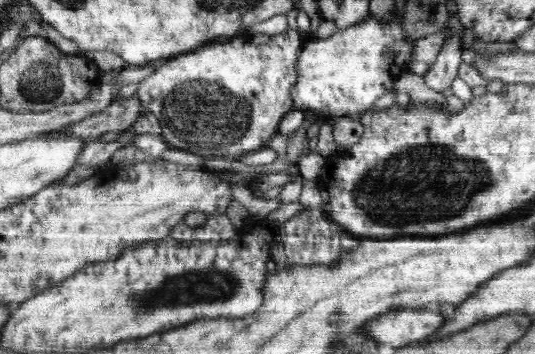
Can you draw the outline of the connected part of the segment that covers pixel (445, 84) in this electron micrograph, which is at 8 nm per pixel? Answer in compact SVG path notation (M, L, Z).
M450 36L445 39L436 60L430 71L424 73L423 76L426 86L434 91L445 91L451 87L452 81L458 75L458 67L462 61L460 52L460 36Z

